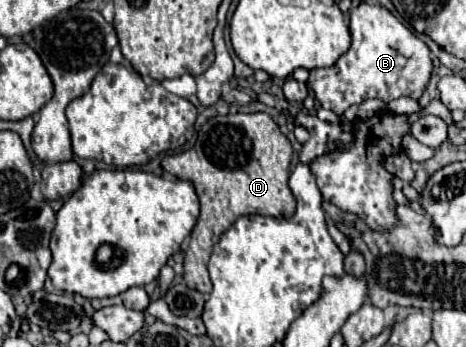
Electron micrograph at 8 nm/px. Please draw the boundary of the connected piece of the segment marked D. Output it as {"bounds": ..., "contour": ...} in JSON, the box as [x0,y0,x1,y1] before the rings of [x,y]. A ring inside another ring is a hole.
{"bounds":[161,113,295,295],"contour":[[[267,113],[217,115],[205,123],[199,135],[205,137],[205,147],[195,145],[183,155],[169,155],[161,161],[161,167],[179,179],[191,181],[199,195],[201,215],[185,251],[183,279],[189,289],[209,295],[213,289],[207,273],[211,249],[241,215],[291,217],[295,213],[295,197],[287,187],[293,149]]]}

